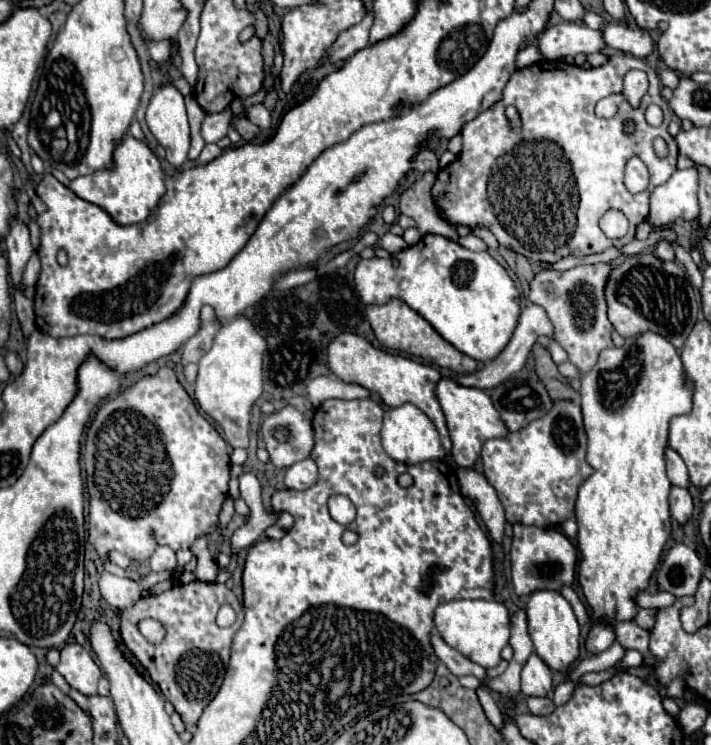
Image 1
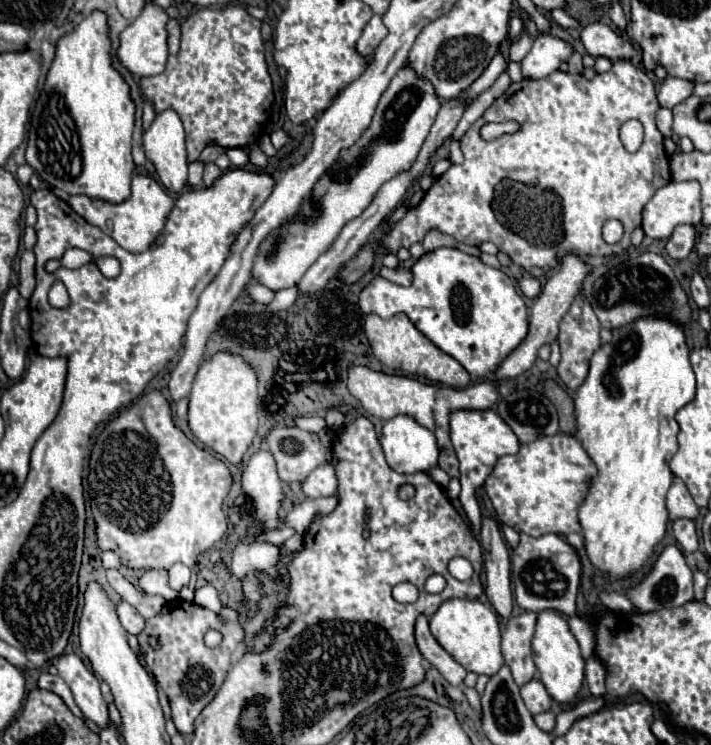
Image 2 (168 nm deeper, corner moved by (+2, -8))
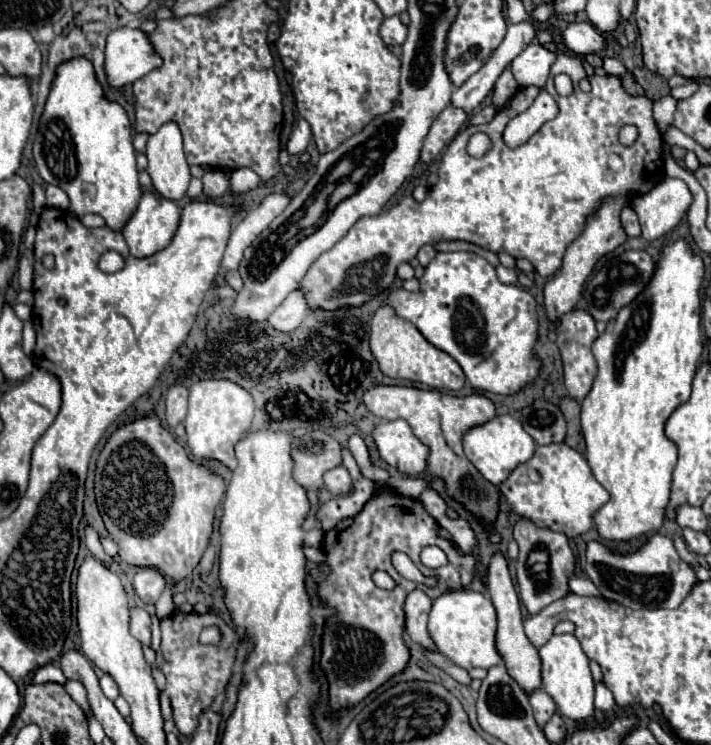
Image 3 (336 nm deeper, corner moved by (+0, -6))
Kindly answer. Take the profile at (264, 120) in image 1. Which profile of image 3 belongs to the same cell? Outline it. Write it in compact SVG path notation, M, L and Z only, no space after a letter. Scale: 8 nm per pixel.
M299 118L295 124L295 130L287 142L287 152L289 154L303 154L307 150L309 142L311 142L311 126L307 120Z

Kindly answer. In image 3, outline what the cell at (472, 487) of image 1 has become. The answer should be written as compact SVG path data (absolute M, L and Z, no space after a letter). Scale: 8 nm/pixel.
M497 552L491 558L491 564L487 568L489 576L489 594L493 600L493 606L497 610L497 638L495 638L495 648L501 654L505 668L509 676L527 692L535 692L541 688L541 658L537 648L529 642L529 638L523 632L523 618L521 618L521 608L519 608L519 598L513 588L509 570L507 570L507 560Z

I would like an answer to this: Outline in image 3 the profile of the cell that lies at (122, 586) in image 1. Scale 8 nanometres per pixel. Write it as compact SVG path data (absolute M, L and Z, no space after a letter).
M143 608L131 610L131 634L145 646L151 644L151 616Z

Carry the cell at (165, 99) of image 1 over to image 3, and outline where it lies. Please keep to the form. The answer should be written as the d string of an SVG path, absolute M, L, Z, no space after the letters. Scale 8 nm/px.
M167 122L147 140L147 172L153 188L167 200L181 200L189 188L191 174L183 154L181 132L175 122Z

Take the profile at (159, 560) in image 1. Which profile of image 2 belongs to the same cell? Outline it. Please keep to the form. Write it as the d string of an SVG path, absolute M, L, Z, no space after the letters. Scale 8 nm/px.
M145 570L139 578L139 586L147 594L159 594L165 600L175 600L179 594L169 588L169 574L167 570Z

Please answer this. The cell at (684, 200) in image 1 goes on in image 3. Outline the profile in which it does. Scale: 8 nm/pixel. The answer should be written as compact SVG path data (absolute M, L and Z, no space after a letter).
M663 178L647 194L631 198L631 208L639 216L641 236L657 240L671 232L693 202L693 194L679 178Z

